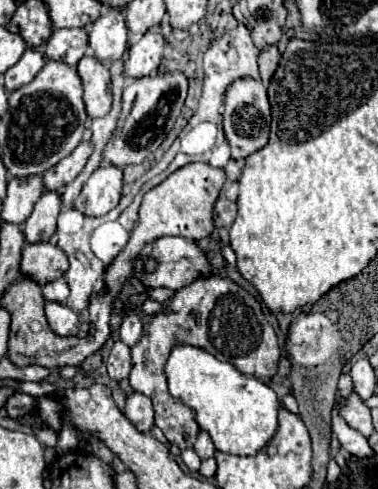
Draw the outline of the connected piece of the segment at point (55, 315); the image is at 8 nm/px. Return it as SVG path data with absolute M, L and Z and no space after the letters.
M46 302L46 318L50 324L50 330L58 336L76 336L80 318L64 304L58 302Z

